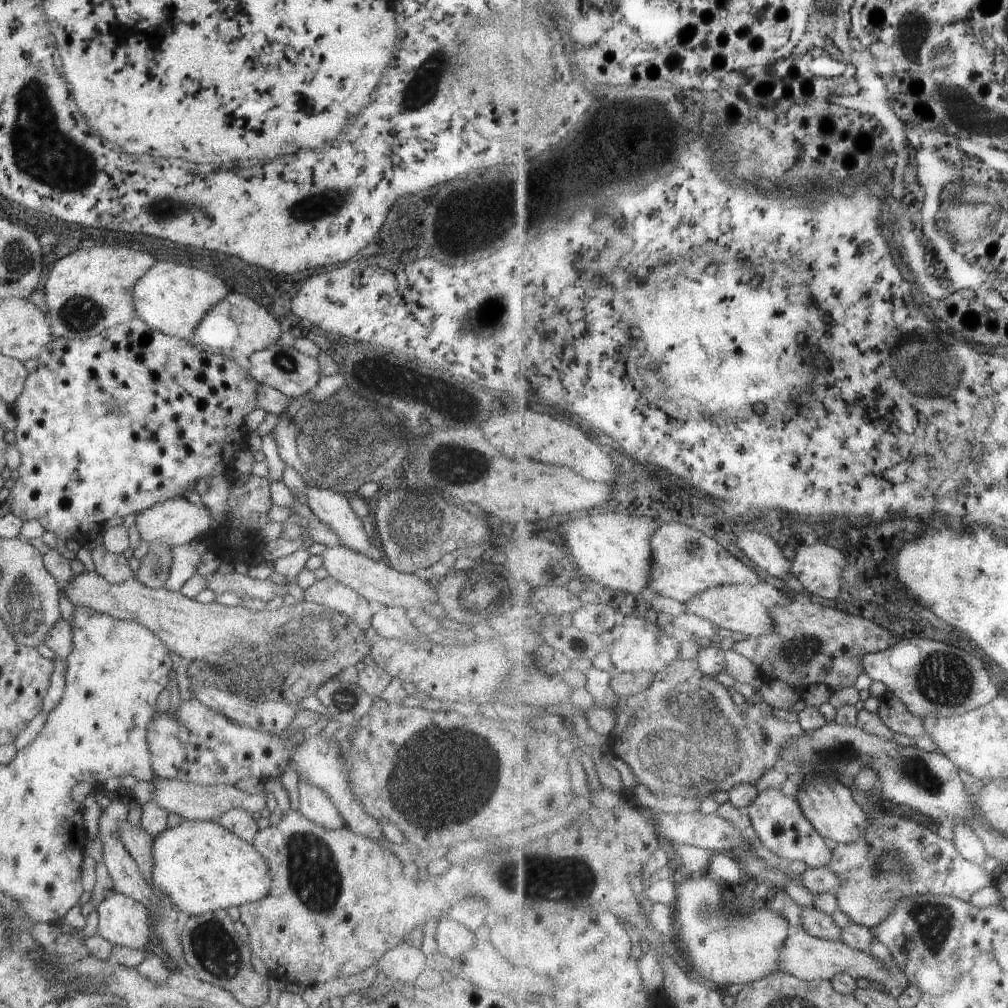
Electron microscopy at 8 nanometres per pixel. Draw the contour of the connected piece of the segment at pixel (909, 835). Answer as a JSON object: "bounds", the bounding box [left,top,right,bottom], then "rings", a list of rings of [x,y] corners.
{"bounds":[829,810,995,930],"rings":[[[885,810],[872,815],[871,819],[872,826],[870,826],[868,834],[858,844],[856,842],[854,844],[832,843],[834,856],[829,865],[842,878],[842,886],[837,895],[839,908],[854,922],[875,930],[877,926],[882,926],[882,924],[886,924],[886,920],[890,920],[890,916],[897,911],[898,904],[902,904],[902,900],[906,900],[906,896],[928,893],[956,897],[970,903],[972,896],[978,890],[995,884],[991,872],[988,872],[982,865],[968,860],[956,848],[952,839],[943,838],[938,832],[932,832],[922,824],[918,824],[916,820],[912,822],[910,818],[903,818],[896,812]]]}

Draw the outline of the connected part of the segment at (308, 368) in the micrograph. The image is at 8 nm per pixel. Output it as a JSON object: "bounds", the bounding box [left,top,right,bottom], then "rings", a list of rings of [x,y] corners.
{"bounds":[244,344,322,399],"rings":[[[274,344],[270,348],[266,348],[266,350],[254,352],[244,363],[247,365],[249,374],[259,384],[276,388],[276,390],[279,390],[291,399],[304,396],[304,394],[316,388],[322,378],[322,370],[320,370],[317,358],[286,345]]]}

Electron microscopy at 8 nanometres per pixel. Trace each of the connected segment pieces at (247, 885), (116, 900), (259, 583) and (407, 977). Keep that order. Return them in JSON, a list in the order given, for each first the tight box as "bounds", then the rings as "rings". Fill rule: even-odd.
[{"bounds":[151,820,272,916],"rings":[[[191,820],[167,828],[153,837],[152,860],[155,869],[151,873],[151,883],[159,888],[158,892],[162,892],[162,896],[170,900],[170,904],[174,904],[178,910],[189,916],[198,916],[220,909],[228,911],[235,906],[256,902],[268,896],[272,884],[266,860],[258,854],[258,850],[233,832],[228,832],[217,821]]]},{"bounds":[97,888,154,949],"rings":[[[113,888],[97,906],[98,934],[114,946],[143,949],[154,932],[146,909]]]},{"bounds":[206,571,288,602],"rings":[[[236,571],[232,574],[212,573],[208,575],[206,588],[216,594],[231,592],[248,598],[258,598],[262,602],[268,602],[278,596],[283,597],[288,590],[286,584],[274,584],[266,579],[266,574],[262,571],[254,571],[252,574],[243,575]]]},{"bounds":[378,943,426,985],"rings":[[[400,943],[384,953],[378,966],[394,984],[404,982],[405,985],[412,985],[424,972],[425,959],[426,956],[420,949],[408,943]]]}]

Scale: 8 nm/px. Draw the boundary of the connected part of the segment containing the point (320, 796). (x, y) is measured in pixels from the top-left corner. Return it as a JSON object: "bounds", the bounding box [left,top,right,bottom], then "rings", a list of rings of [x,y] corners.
{"bounds":[298,778,345,830],"rings":[[[298,778],[298,792],[300,798],[300,812],[311,820],[329,830],[334,828],[342,828],[345,825],[341,814],[336,810],[334,804],[326,792],[322,792],[320,788],[306,784]]]}

